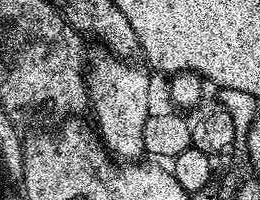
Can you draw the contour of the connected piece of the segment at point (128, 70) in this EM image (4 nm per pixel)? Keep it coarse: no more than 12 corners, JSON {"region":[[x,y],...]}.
{"region":[[113,55],[89,62],[89,108],[106,152],[146,153],[150,77]]}

